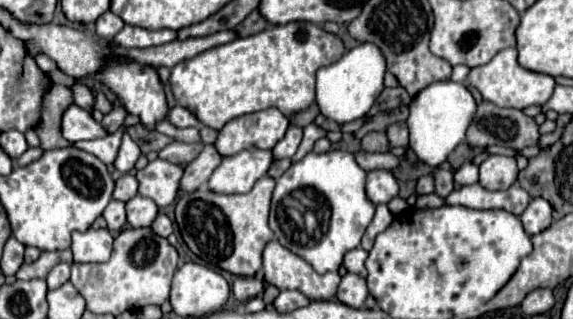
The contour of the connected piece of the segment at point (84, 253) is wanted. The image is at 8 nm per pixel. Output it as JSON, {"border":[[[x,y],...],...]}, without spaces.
{"border":[[[88,229],[84,233],[74,231],[72,233],[72,253],[76,263],[102,263],[110,259],[112,253],[112,235],[108,229]]]}

